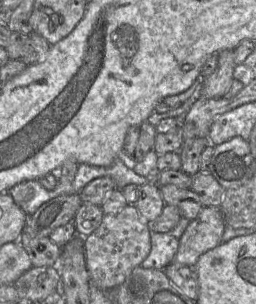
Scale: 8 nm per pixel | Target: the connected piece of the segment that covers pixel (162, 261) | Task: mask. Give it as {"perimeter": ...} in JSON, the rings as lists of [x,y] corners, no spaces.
{"perimeter":[[[181,217],[177,225],[166,233],[150,230],[151,248],[148,256],[142,262],[144,268],[161,269],[172,263],[182,234],[186,230],[189,219]]]}

